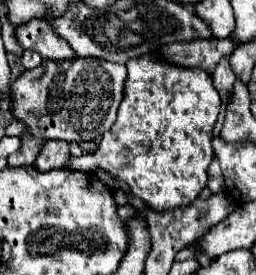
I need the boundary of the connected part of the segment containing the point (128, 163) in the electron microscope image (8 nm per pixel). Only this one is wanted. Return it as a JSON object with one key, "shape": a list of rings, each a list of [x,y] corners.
{"shape":[[[147,53],[127,63],[125,95],[117,121],[89,161],[125,181],[131,193],[153,211],[187,207],[207,187],[207,167],[213,161],[213,125],[219,111],[221,97],[209,73],[169,69],[169,65],[157,65],[153,53]]]}

